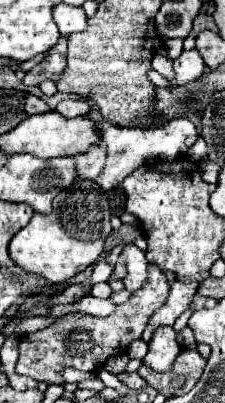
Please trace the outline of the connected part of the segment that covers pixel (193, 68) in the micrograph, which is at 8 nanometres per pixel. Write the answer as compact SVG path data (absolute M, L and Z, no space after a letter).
M195 48L189 50L189 52L183 52L179 58L173 60L175 78L169 80L169 86L177 88L177 86L193 82L193 80L197 80L205 72L205 68L207 66L203 64L203 58L199 56L199 52Z

